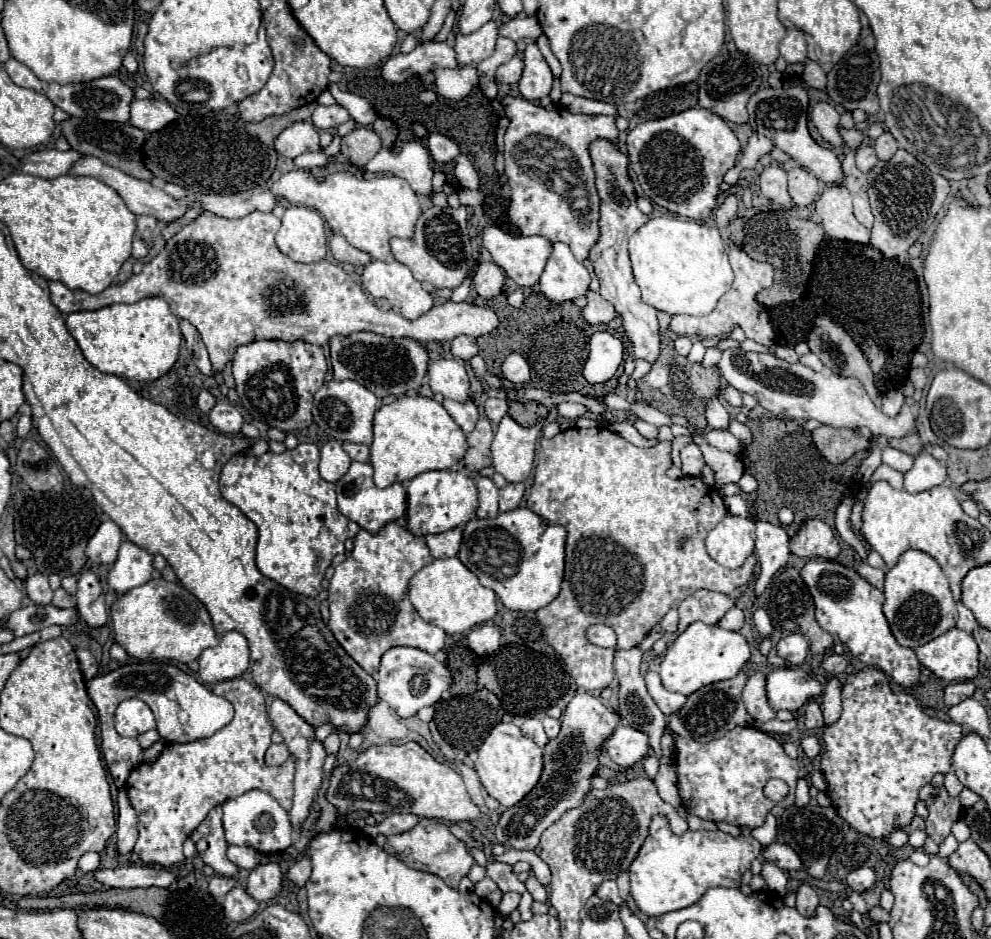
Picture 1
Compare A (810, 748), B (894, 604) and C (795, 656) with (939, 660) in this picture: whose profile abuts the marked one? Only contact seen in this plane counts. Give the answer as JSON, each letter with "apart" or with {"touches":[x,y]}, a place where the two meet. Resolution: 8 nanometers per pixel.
{"A":"apart","B":{"touches":[935,637]},"C":"apart"}

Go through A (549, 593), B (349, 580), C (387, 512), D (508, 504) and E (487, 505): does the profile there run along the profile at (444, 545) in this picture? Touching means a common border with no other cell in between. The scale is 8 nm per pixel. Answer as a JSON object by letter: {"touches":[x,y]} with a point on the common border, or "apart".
{"A":{"touches":[461,541]},"B":{"touches":[428,548]},"C":"apart","D":"apart","E":"apart"}

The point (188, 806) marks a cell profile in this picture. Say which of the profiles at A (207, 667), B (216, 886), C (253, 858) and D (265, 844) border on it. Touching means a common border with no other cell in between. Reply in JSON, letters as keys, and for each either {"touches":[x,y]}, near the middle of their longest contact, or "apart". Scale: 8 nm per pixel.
{"A":{"touches":[227,679]},"B":"apart","C":"apart","D":{"touches":[264,791]}}

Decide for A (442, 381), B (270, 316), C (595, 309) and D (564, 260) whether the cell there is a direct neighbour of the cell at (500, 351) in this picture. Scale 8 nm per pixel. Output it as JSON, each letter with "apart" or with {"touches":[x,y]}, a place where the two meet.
{"A":"apart","B":{"touches":[490,309]},"C":{"touches":[588,322]},"D":{"touches":[553,301]}}

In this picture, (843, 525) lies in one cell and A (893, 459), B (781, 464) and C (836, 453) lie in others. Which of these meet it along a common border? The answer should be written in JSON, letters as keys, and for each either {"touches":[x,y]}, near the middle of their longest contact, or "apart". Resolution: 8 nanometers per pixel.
{"A":"apart","B":{"touches":[839,505]},"C":"apart"}

